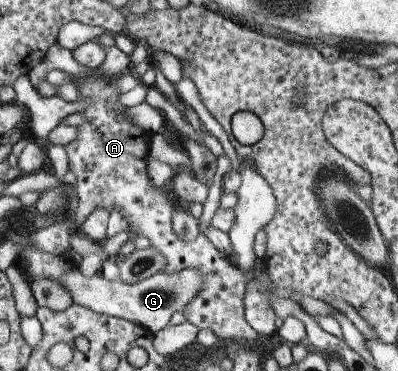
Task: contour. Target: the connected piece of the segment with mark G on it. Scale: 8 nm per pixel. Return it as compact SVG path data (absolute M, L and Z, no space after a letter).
M77 266L59 278L59 281L71 292L75 303L110 317L134 322L154 334L168 326L175 312L184 314L186 308L204 289L206 274L193 267L174 273L165 273L159 269L151 278L137 284L127 284L119 278L109 280L103 273L87 278Z

